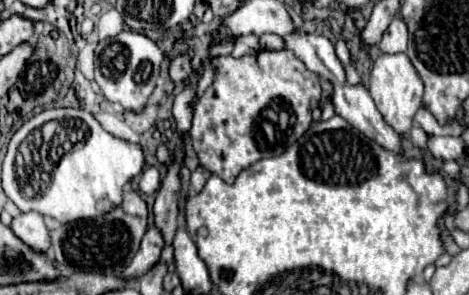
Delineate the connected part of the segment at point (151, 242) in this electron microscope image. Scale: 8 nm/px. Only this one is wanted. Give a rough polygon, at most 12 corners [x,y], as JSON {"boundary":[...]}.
{"boundary":[[148,228],[124,278],[140,278],[164,250],[162,230]]}

